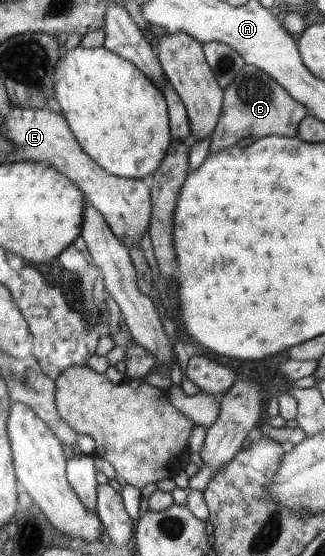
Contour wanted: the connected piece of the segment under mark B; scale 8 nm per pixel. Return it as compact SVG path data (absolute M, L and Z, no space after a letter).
M244 67L237 73L235 81L224 90L223 107L216 128L210 135L210 153L217 153L226 147L235 145L241 139L250 137L253 140L261 139L269 135L283 135L295 138L299 123L308 115L307 108L301 106L269 75L259 68Z

